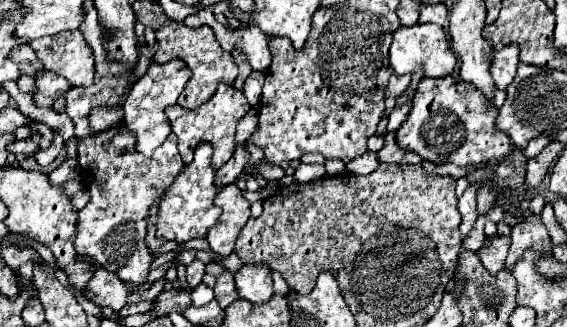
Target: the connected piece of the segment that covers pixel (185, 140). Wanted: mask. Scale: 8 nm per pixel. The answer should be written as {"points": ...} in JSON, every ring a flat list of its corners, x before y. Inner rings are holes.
{"points":[[221,83,217,87,217,93,205,103,201,105,199,109,183,109,179,105,171,105,167,107,167,117,171,121,171,127,173,127,173,133,177,135,179,139,179,153,181,153,181,159,183,163,191,163,193,161,193,151,199,143,207,141,213,145,213,159,211,159,211,167,213,169,221,169,229,159,231,155,235,153,235,147,237,147,237,141,235,141,235,129,237,129,237,121,241,117,245,117,247,113,251,111,251,105,247,101,247,97,235,89,235,87,227,87,225,83]]}

